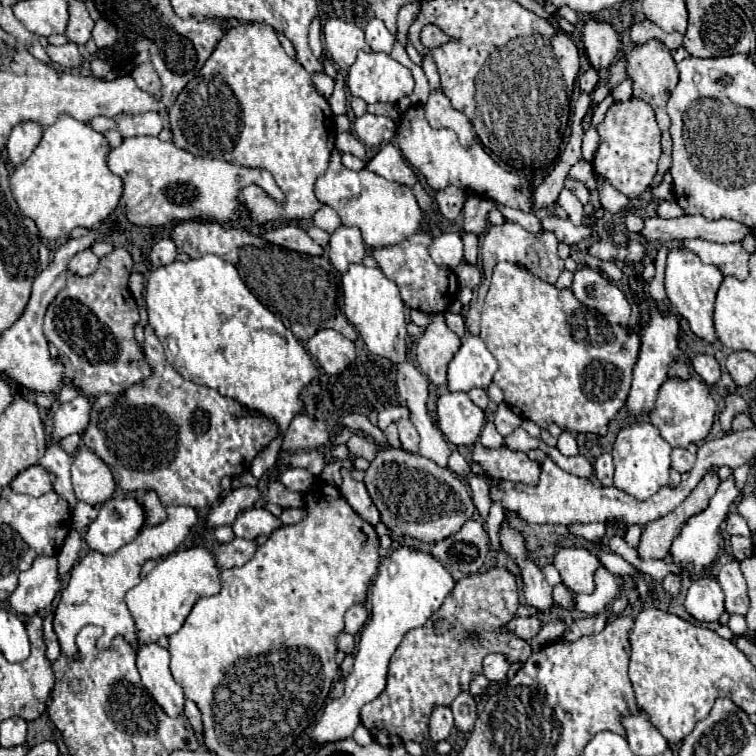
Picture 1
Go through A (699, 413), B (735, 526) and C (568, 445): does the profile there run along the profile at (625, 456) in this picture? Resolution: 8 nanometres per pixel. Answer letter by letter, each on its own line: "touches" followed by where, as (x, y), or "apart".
A: touches (659, 431)
B: apart
C: apart

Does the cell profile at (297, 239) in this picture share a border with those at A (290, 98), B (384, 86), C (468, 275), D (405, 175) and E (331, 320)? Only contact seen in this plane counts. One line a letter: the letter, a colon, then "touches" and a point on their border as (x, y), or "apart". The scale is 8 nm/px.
A: touches (286, 221)
B: apart
C: apart
D: apart
E: touches (289, 249)

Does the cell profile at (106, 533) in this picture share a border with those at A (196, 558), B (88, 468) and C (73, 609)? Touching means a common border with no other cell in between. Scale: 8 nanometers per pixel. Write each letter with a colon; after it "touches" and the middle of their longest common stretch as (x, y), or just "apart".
A: apart
B: touches (107, 499)
C: touches (118, 548)

